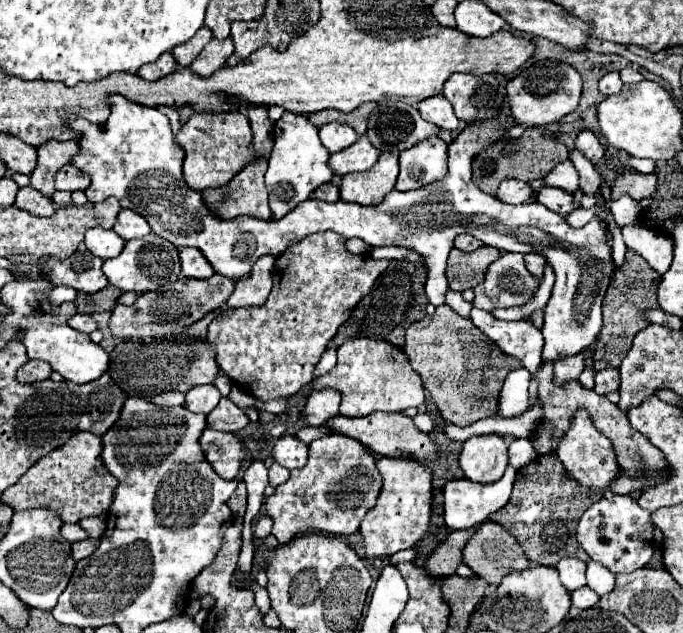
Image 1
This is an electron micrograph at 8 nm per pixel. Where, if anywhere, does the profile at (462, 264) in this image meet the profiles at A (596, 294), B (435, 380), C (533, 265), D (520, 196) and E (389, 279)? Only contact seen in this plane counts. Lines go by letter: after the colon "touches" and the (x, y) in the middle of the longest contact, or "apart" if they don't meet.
A: touches (446, 268)
B: apart
C: apart
D: apart
E: apart

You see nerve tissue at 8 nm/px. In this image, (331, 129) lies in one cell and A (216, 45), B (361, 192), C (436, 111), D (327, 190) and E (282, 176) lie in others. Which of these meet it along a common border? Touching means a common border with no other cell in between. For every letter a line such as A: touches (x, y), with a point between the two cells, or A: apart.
A: apart
B: apart
C: apart
D: apart
E: touches (322, 142)

